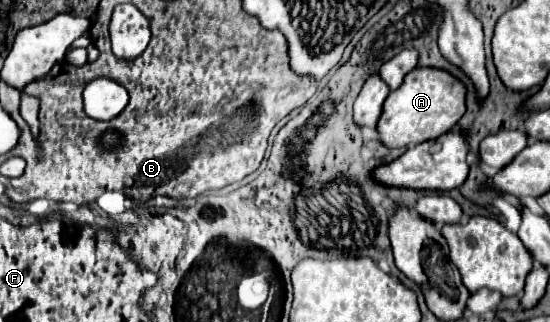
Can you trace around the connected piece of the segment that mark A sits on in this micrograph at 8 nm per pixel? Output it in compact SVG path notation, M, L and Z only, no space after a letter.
M414 67L402 87L392 91L384 103L378 135L386 147L410 147L428 139L438 139L450 131L466 113L466 85L446 69Z

